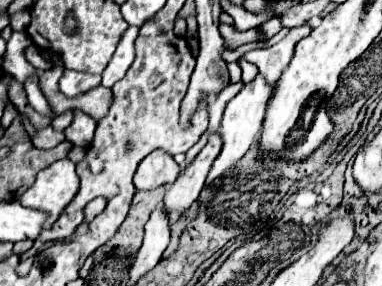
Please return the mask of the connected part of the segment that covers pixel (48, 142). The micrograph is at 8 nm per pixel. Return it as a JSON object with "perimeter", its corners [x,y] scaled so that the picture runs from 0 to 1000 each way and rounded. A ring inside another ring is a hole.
{"perimeter":[[[63,423],[68,437],[68,458],[73,472],[84,479],[84,500],[99,514],[99,521],[136,521],[147,514],[157,493],[168,493],[168,465],[162,458],[141,458],[136,444],[120,444],[110,458],[89,458],[89,444],[79,437],[79,423]]]}

